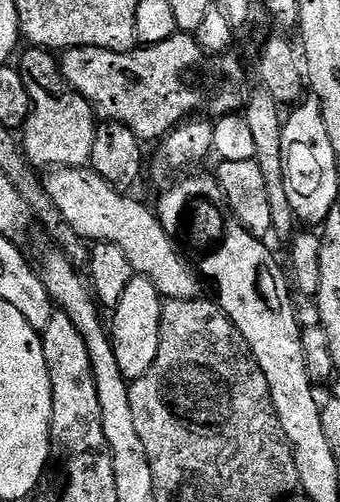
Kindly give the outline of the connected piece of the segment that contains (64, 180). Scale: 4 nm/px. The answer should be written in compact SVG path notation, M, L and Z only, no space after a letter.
M58 167L50 170L43 182L55 207L81 239L119 245L127 253L134 272L150 279L165 299L196 299L202 294L203 280L196 266L183 254L177 240L163 229L152 206L144 207L132 199L132 194L118 191L89 167Z

